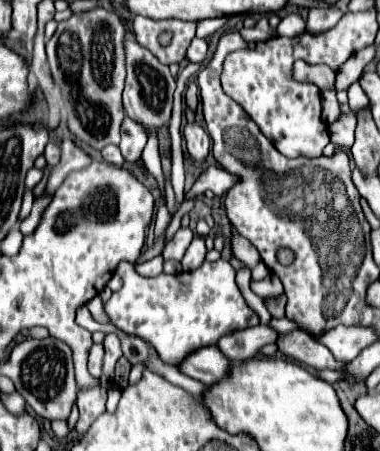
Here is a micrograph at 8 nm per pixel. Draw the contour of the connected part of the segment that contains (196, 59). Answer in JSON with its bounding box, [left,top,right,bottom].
[185,37,207,63]

